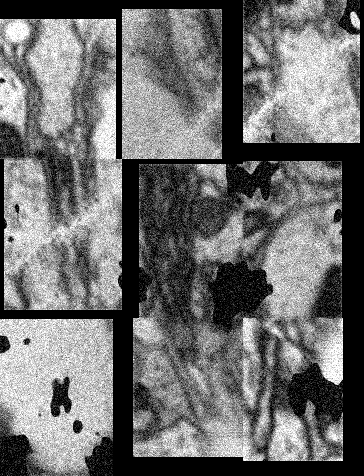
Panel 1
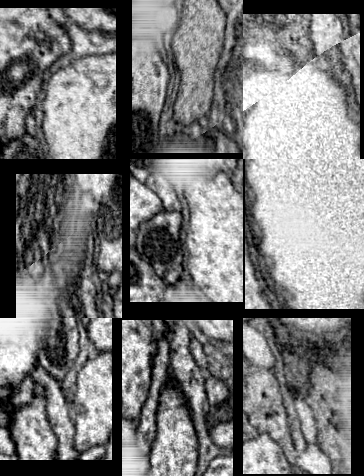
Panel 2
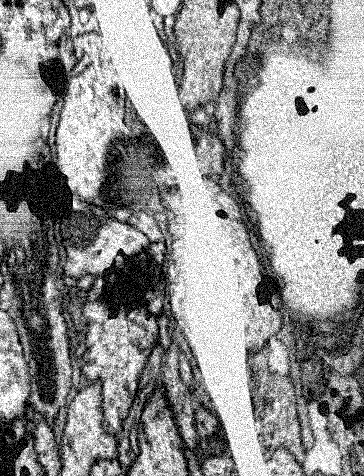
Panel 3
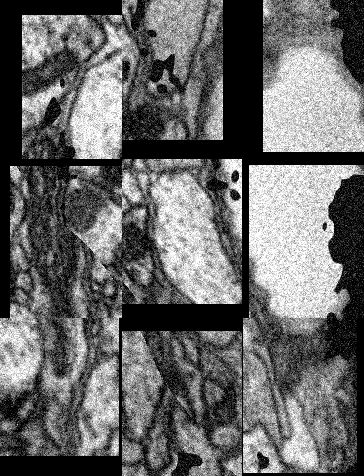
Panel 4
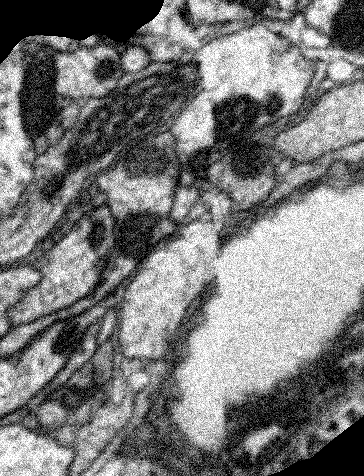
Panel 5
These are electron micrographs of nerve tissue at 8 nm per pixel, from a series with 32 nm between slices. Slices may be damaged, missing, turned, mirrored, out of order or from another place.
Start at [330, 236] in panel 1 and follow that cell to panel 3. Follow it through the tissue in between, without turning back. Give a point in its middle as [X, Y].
[98, 133]

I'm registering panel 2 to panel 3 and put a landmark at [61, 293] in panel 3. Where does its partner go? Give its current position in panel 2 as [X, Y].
[95, 287]

